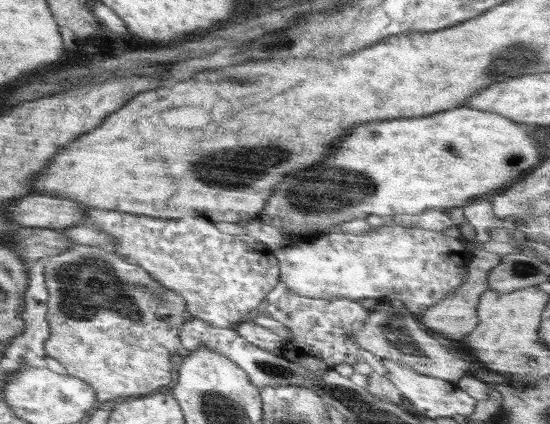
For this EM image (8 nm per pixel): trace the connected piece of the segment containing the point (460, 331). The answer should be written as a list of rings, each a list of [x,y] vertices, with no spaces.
[[[478,250],[473,253],[468,267],[466,267],[466,275],[464,281],[460,283],[460,287],[450,291],[444,299],[438,301],[436,305],[428,307],[426,311],[418,316],[418,320],[422,320],[422,324],[426,326],[426,330],[434,335],[442,334],[446,339],[452,338],[454,342],[464,338],[469,332],[472,332],[478,325],[477,304],[480,295],[486,292],[488,288],[488,272],[490,272],[498,263],[502,261],[502,256],[494,252],[486,252],[486,250]]]

